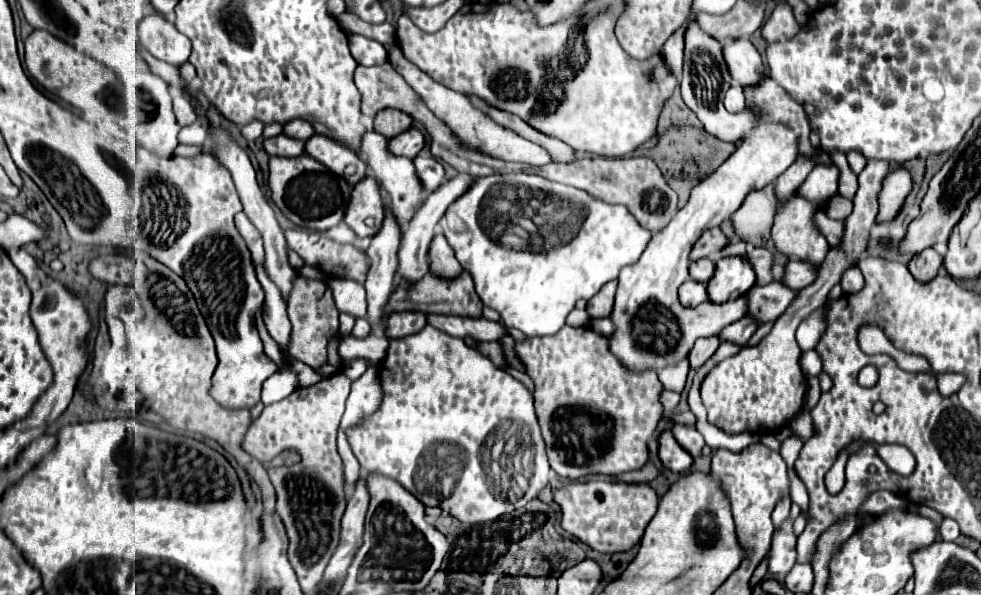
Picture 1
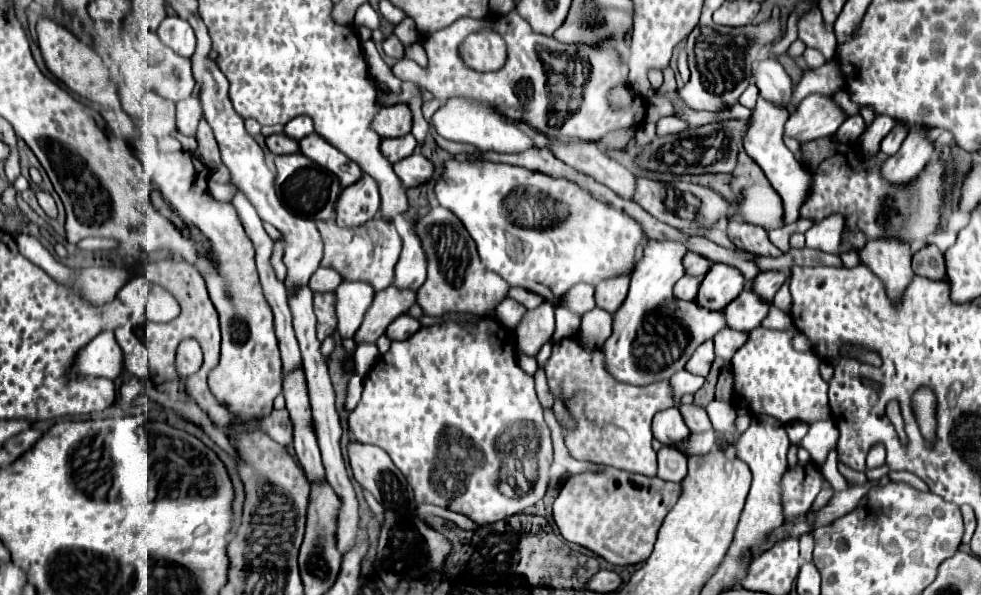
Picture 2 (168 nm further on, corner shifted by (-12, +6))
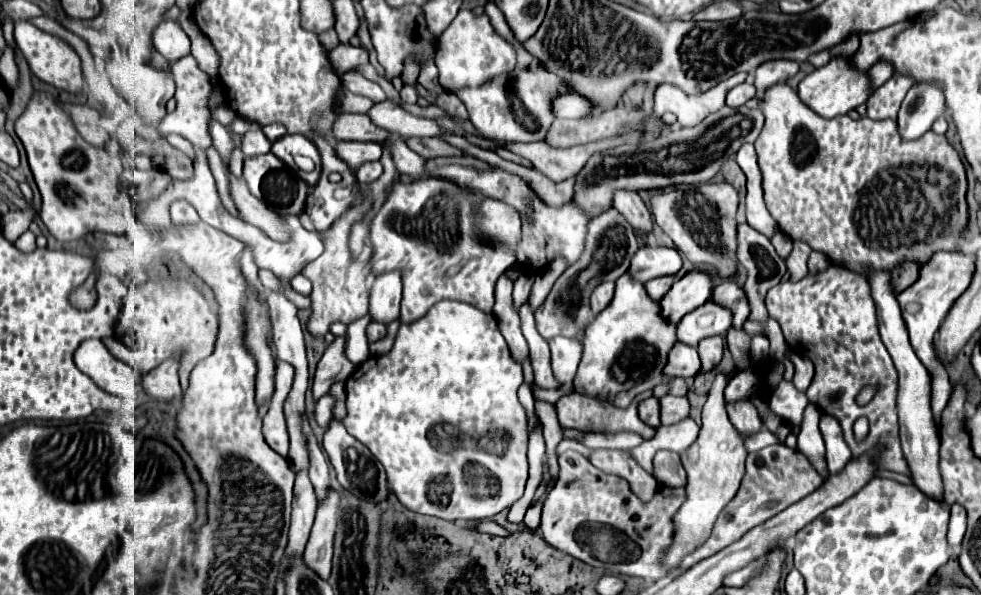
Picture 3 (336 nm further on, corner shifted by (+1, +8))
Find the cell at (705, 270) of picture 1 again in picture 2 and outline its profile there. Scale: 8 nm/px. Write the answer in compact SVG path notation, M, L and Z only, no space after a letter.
M688 253L686 255L686 273L694 275L694 277L704 277L710 271L710 259L706 259L704 255L698 253Z

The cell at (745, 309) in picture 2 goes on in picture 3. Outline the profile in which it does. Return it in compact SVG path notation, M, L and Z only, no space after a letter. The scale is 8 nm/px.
M707 301L677 323L677 339L681 343L695 347L701 339L723 335L729 327L731 327L729 311L721 305L715 305L713 301Z

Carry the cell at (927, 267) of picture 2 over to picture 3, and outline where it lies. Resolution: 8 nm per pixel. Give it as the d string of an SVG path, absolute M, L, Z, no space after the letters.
M903 263L891 271L891 287L895 293L905 291L909 285L913 285L919 277L919 265L917 263Z

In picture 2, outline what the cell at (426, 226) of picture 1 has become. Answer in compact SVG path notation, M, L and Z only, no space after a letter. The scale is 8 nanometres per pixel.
M410 223L408 235L402 237L402 255L396 263L394 285L402 285L402 289L418 289L426 281L428 259L422 249L422 241L416 235L416 225Z

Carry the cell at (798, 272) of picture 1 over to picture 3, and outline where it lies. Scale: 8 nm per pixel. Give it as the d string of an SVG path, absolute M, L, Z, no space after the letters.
M723 281L717 285L711 293L711 301L729 309L733 317L733 329L741 329L743 323L749 317L749 303L743 293L743 287L739 287L735 281Z

